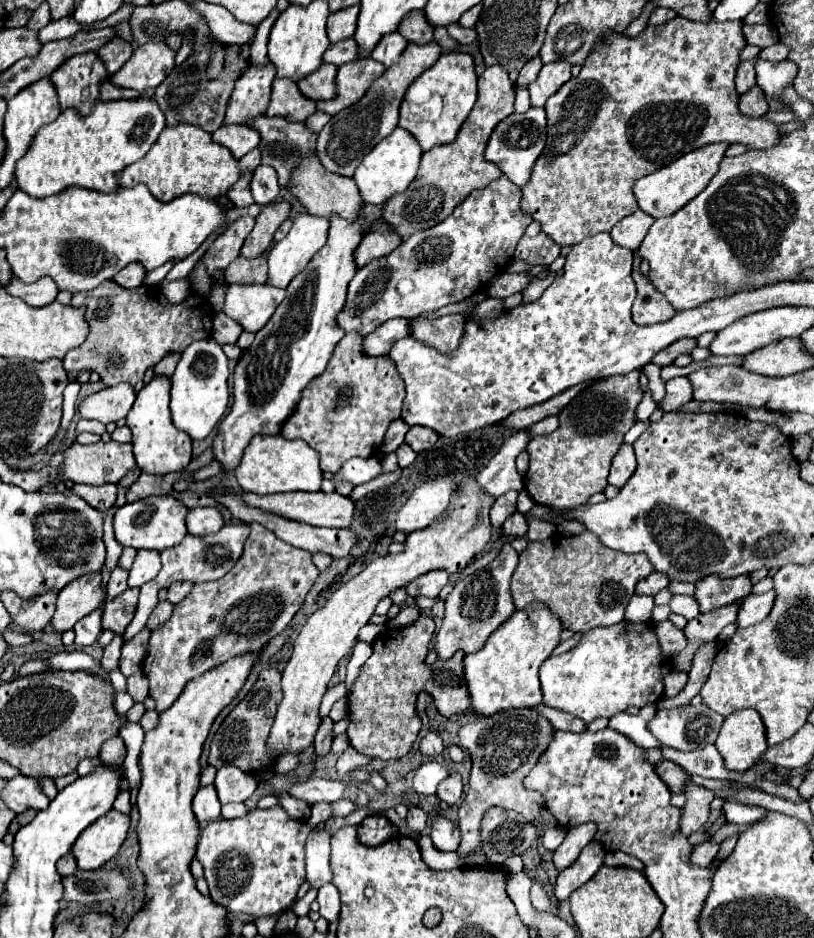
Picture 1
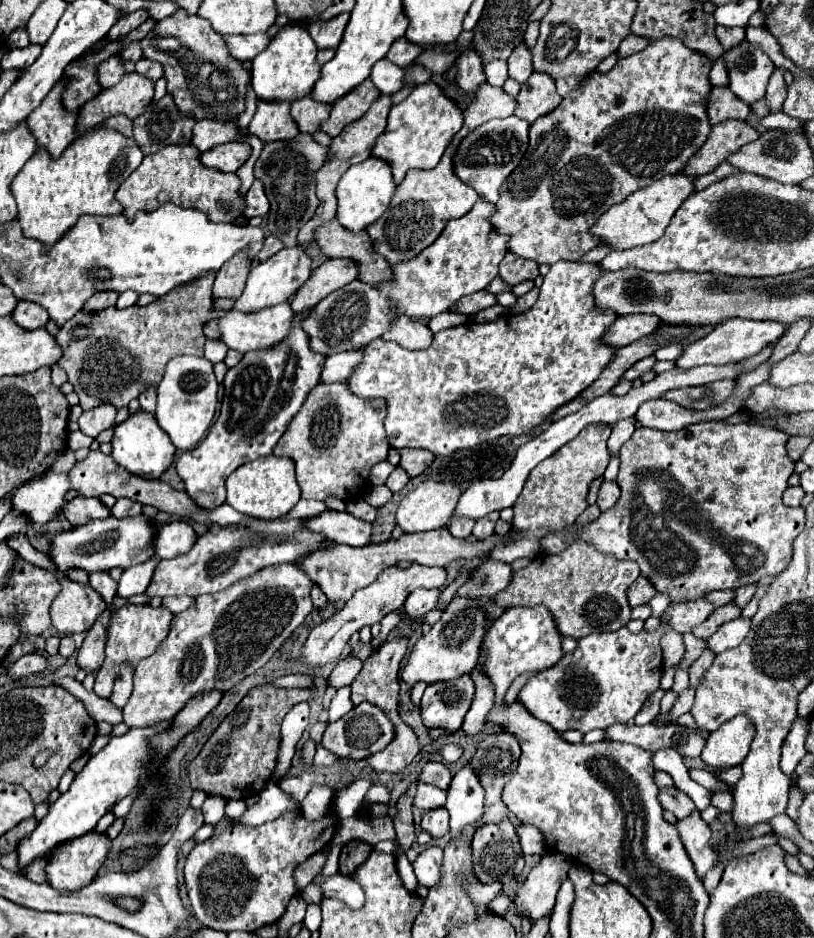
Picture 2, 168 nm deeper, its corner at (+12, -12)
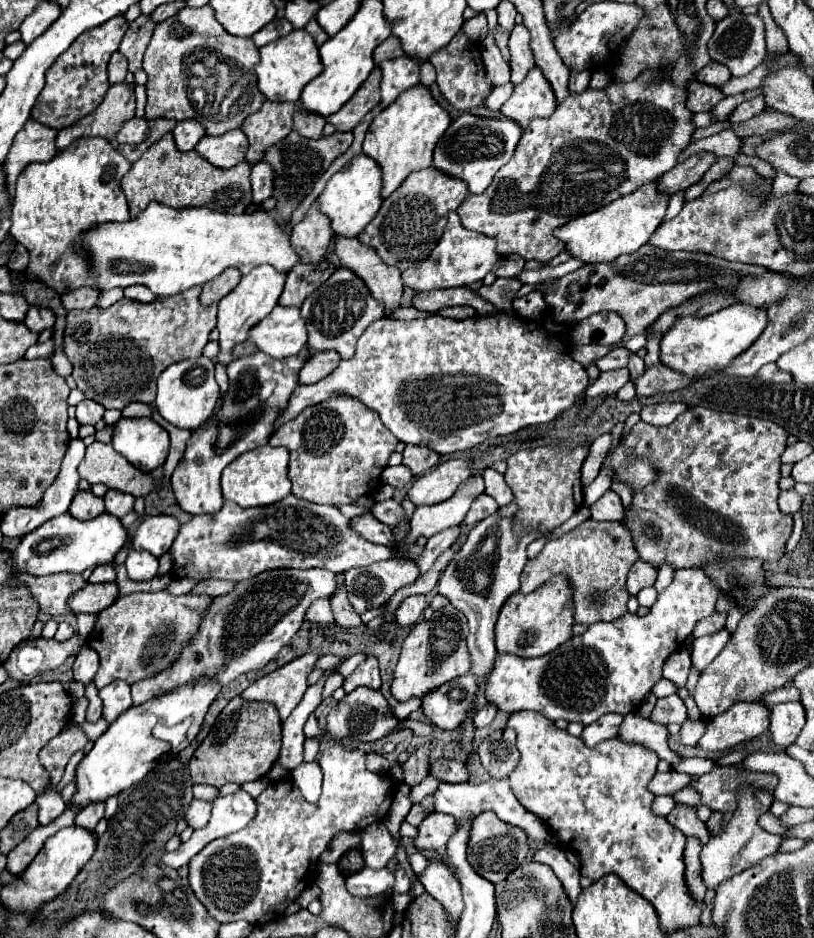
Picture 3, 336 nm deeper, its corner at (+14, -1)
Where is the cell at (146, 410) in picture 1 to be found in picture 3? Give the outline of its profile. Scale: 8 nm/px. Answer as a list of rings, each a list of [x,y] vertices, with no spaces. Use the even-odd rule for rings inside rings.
[[[120,418],[114,424],[112,446],[142,472],[162,466],[168,456],[168,432],[152,418]]]

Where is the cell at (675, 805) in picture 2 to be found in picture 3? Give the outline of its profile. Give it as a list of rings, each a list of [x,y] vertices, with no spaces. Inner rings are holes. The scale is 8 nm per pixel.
[[[676,804],[676,808],[666,816],[670,820],[672,826],[676,826],[682,834],[686,836],[698,836],[704,844],[708,842],[710,838],[710,832],[706,828],[706,824],[698,818],[696,814],[696,808],[694,806],[688,806],[688,804]]]

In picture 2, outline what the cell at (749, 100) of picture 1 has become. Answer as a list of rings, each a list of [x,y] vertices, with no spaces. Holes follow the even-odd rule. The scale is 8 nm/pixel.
[[[728,121],[712,127],[708,141],[692,155],[692,159],[682,167],[682,175],[700,177],[704,173],[714,171],[720,163],[724,163],[732,153],[736,153],[742,145],[752,143],[760,137],[760,133],[750,127],[746,121]]]

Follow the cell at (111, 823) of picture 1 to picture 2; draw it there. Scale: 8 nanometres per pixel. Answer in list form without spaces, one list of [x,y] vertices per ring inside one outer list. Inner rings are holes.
[[[90,831],[88,835],[82,835],[78,839],[70,839],[64,841],[62,845],[58,845],[52,855],[50,861],[46,865],[46,877],[48,883],[60,891],[76,891],[80,887],[86,887],[94,875],[98,873],[98,869],[102,867],[102,863],[106,861],[106,855],[110,851],[110,839],[104,833],[94,833]]]

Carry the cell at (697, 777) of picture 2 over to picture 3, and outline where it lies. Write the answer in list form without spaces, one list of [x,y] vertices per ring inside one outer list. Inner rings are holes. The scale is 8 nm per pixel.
[[[638,712],[624,716],[618,738],[622,738],[624,742],[640,742],[640,744],[650,746],[650,750],[654,750],[662,760],[666,760],[670,764],[676,764],[682,760],[678,754],[674,754],[668,748],[666,726],[654,724],[648,718],[642,718]]]

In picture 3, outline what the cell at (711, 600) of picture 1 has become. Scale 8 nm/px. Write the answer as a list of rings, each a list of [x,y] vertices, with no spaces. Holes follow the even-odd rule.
[[[714,612],[710,614],[706,620],[700,620],[694,628],[694,636],[706,636],[706,634],[712,634],[716,630],[722,630],[724,628],[724,622],[726,622],[726,614],[724,612]]]

